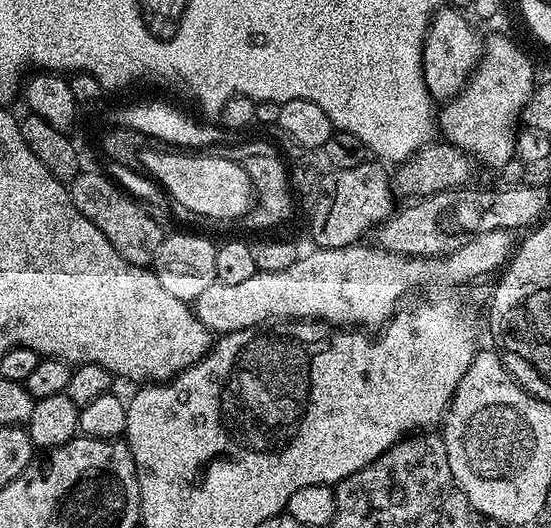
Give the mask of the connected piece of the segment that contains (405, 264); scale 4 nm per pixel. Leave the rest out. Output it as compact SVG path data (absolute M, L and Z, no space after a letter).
M507 229L483 231L483 235L475 235L467 243L463 243L463 247L445 254L444 257L404 257L398 253L388 253L386 249L372 246L369 248L365 243L334 249L314 248L313 253L307 254L306 257L305 254L298 256L297 260L291 263L291 267L286 269L270 273L259 271L243 283L223 283L217 280L192 302L191 308L193 314L213 335L261 327L274 319L308 319L330 327L360 327L365 331L377 331L393 318L404 302L401 300L420 285L463 285L491 272L492 269L500 270L508 262L515 247L513 237L514 234Z

